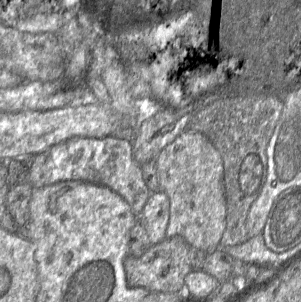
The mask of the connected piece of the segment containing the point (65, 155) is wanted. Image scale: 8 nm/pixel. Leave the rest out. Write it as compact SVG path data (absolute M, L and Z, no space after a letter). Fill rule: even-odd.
M112 135L103 138L74 137L35 155L28 176L33 188L67 180L109 187L125 199L137 217L141 215L151 194L144 181L141 165L134 159L132 141Z

